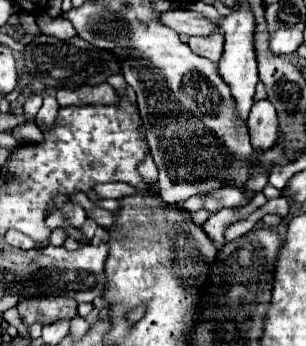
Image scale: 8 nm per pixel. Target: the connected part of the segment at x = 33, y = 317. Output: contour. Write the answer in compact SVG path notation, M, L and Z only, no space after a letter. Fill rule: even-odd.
M26 298L20 300L18 312L24 324L54 324L60 320L72 320L78 316L78 302L72 298Z

